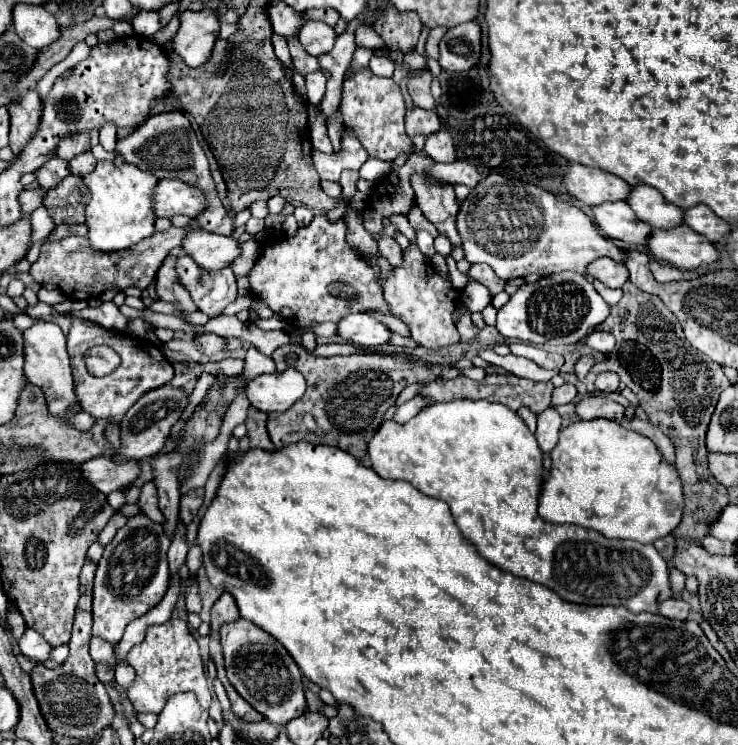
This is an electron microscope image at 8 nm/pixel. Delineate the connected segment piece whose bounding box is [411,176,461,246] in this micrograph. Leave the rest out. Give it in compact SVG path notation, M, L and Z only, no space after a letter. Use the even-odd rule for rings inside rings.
M411 178L415 190L415 200L429 222L435 224L441 236L449 238L453 246L461 246L459 232L455 230L455 218L459 212L459 202L455 198L453 186L431 186L423 178Z

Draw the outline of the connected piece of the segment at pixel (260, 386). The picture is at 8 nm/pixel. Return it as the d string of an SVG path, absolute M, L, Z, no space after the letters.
M295 368L253 378L247 384L247 398L261 412L285 412L305 394L305 378Z

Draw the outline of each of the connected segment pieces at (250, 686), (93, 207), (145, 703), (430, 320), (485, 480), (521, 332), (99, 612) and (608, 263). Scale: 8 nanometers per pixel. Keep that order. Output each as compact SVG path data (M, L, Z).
M239 618L237 622L221 626L219 640L223 646L229 682L257 712L275 724L285 724L305 712L307 700L301 682L301 670L291 654L271 634L253 626L253 622Z
M99 160L95 170L85 174L83 182L91 192L85 214L85 238L91 242L91 248L101 252L117 252L135 246L139 240L155 232L155 210L151 194L159 180L151 172L143 172L133 164L115 166L111 160Z
M171 618L161 626L149 626L145 632L145 640L133 646L131 652L127 654L127 662L137 672L135 684L127 690L127 696L139 714L147 714L147 712L159 714L169 696L189 690L197 694L197 700L203 706L203 710L209 710L211 688L203 670L197 640L191 636L187 622L179 618Z
M411 244L403 256L403 264L393 268L383 286L383 298L387 304L391 304L391 314L403 320L409 326L411 338L425 348L437 350L459 342L460 335L452 318L456 308L455 300L449 296L451 279L443 278L433 270L429 258L421 254L417 244Z
M453 400L445 404L435 402L423 408L415 418L411 418L411 422L405 422L403 426L399 426L399 422L393 418L385 420L371 438L367 454L371 458L371 468L381 478L407 480L421 494L447 502L457 528L485 560L493 562L501 570L509 570L519 578L527 578L551 588L567 602L625 606L637 614L657 612L659 604L671 596L669 566L653 544L609 540L595 530L575 524L549 524L537 514L543 454L523 418L503 404L491 404L487 400Z
M561 272L545 276L535 284L521 286L497 312L495 326L505 338L517 338L531 344L575 344L595 330L607 318L607 314L607 302L597 294L593 284L583 274Z
M147 514L127 518L127 524L117 530L97 564L93 588L93 636L117 644L131 620L141 618L161 602L169 586L167 548L169 538L163 534L161 524L149 520Z
M599 258L599 260L595 260L595 262L591 262L589 266L587 266L587 274L589 276L593 276L595 280L599 280L599 282L603 282L605 286L609 286L609 288L619 288L619 286L623 286L625 282L627 282L627 278L629 278L629 272L627 272L627 268L623 266L623 264L617 264L615 260L611 260L611 258Z

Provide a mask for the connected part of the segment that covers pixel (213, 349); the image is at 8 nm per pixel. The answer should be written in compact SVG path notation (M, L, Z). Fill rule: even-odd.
M207 332L207 334L199 334L199 336L197 336L197 344L205 350L207 356L211 356L211 354L221 352L221 350L225 348L227 340L221 338L221 336L217 336L217 334L209 334L209 332Z

